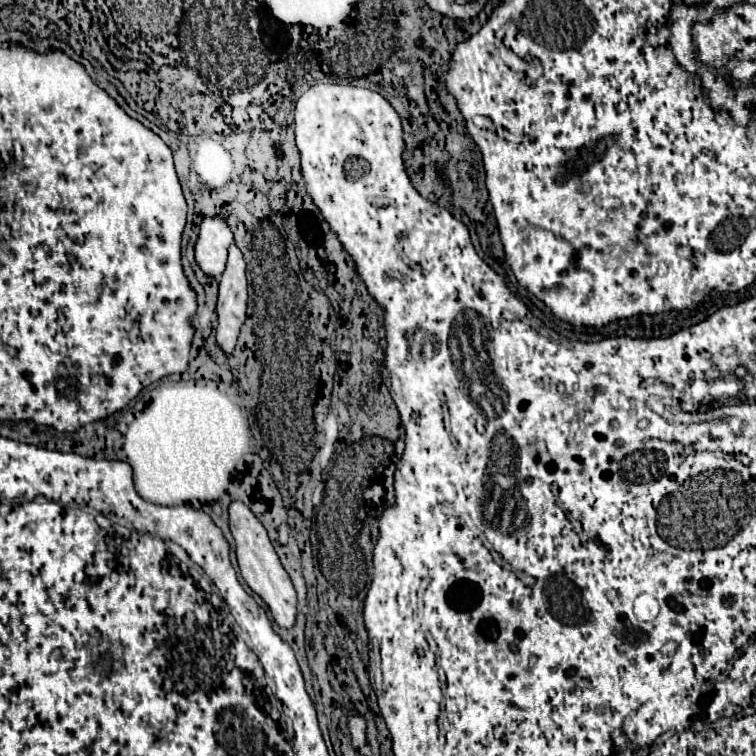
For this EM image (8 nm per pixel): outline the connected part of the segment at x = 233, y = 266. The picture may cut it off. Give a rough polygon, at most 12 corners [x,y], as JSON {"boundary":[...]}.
{"boundary":[[236,244],[220,278],[216,344],[232,354],[246,320],[246,262]]}

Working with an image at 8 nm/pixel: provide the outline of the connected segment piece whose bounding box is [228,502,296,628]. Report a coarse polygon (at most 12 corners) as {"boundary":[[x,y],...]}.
{"boundary":[[242,502],[228,508],[242,578],[282,628],[296,590],[266,528]]}

